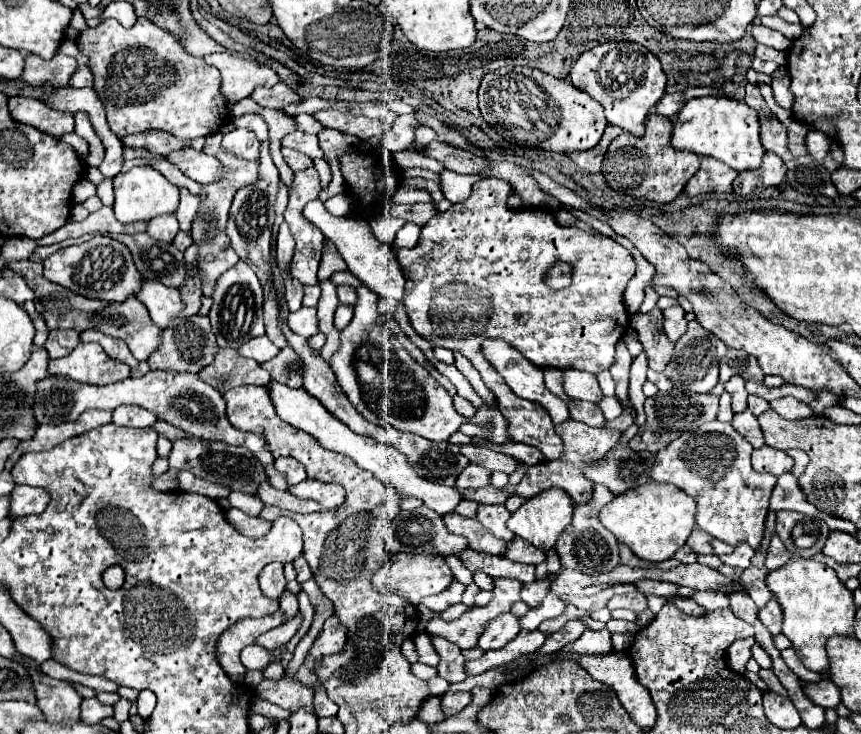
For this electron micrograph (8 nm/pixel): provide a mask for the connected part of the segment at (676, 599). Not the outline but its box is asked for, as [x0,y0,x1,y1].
[668,595,706,615]

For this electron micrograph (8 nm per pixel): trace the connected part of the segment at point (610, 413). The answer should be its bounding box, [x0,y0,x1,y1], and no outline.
[598,397,622,419]

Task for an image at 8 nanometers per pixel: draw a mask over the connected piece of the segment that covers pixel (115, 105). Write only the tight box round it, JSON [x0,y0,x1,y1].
[76,17,228,139]

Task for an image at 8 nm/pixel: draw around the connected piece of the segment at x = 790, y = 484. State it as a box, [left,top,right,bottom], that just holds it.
[770,473,818,517]

